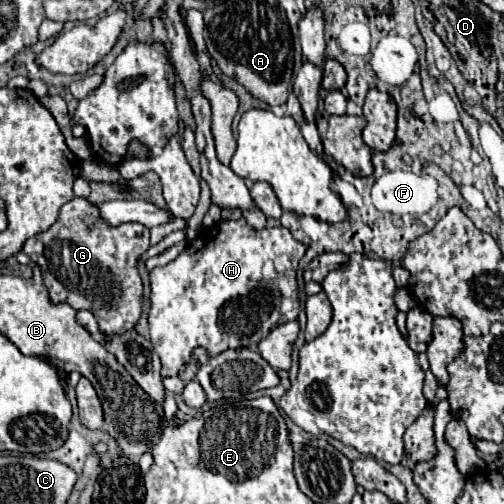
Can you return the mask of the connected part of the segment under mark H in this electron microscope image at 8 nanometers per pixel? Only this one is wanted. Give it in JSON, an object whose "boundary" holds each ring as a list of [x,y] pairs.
{"boundary":[[[222,220],[216,226],[204,230],[190,246],[170,264],[154,268],[150,272],[150,340],[154,352],[162,362],[162,376],[178,376],[180,368],[190,362],[190,354],[202,346],[208,356],[218,356],[224,350],[246,346],[256,348],[256,344],[284,322],[296,320],[300,312],[298,302],[298,282],[296,270],[304,256],[306,246],[296,242],[286,228],[250,230],[250,226],[240,220]]]}

